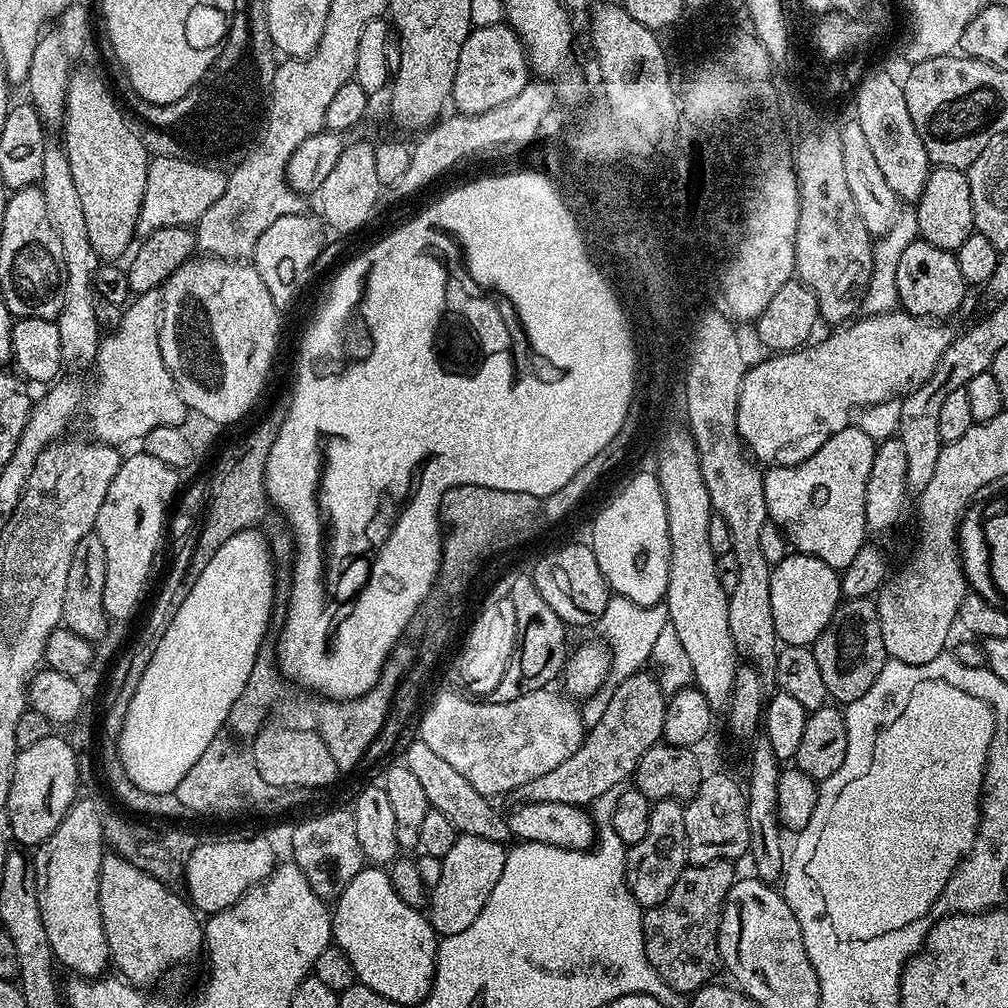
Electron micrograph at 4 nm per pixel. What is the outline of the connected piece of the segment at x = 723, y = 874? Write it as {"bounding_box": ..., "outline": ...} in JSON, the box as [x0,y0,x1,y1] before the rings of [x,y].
{"bounding_box":[643,860,738,994],"outline":[[[730,860],[685,866],[670,894],[643,913],[644,949],[650,966],[674,991],[691,994],[713,979],[721,963],[718,947],[720,915],[730,886],[738,879],[737,865]]]}

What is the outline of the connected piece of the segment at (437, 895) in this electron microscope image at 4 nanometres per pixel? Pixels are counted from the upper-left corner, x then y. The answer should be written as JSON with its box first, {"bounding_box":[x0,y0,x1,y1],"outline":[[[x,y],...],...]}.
{"bounding_box":[426,835,507,937],"outline":[[[457,835],[454,846],[450,846],[442,857],[442,874],[438,877],[438,886],[430,890],[426,905],[428,921],[432,923],[437,937],[462,934],[462,930],[466,930],[466,926],[482,914],[482,906],[486,906],[490,894],[494,894],[494,886],[498,886],[498,878],[502,878],[507,857],[503,844],[487,838]]]}

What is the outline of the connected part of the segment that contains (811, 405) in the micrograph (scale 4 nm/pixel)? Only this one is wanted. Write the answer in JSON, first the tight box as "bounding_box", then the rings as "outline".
{"bounding_box":[736,310,954,461],"outline":[[[903,310],[872,314],[864,319],[866,320],[857,319],[847,326],[837,327],[833,331],[836,333],[825,340],[817,339],[805,347],[769,355],[769,360],[764,360],[753,368],[751,365],[745,371],[738,398],[736,429],[745,449],[757,461],[772,460],[783,448],[788,448],[823,428],[828,434],[841,432],[849,427],[851,420],[848,419],[851,416],[853,419],[857,410],[868,408],[872,404],[889,403],[893,398],[907,393],[913,386],[925,384],[954,339],[954,332],[947,328],[947,323],[922,320]]]}

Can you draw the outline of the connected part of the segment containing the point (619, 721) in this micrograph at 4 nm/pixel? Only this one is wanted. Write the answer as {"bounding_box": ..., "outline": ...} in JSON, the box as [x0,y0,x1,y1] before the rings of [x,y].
{"bounding_box":[510,670,666,806],"outline":[[[641,670],[626,677],[611,689],[609,704],[602,720],[587,729],[580,748],[566,762],[554,766],[542,778],[534,778],[510,793],[517,805],[534,802],[562,802],[577,806],[592,806],[606,790],[620,788],[624,779],[635,773],[639,760],[654,747],[664,732],[666,695],[651,671]]]}

